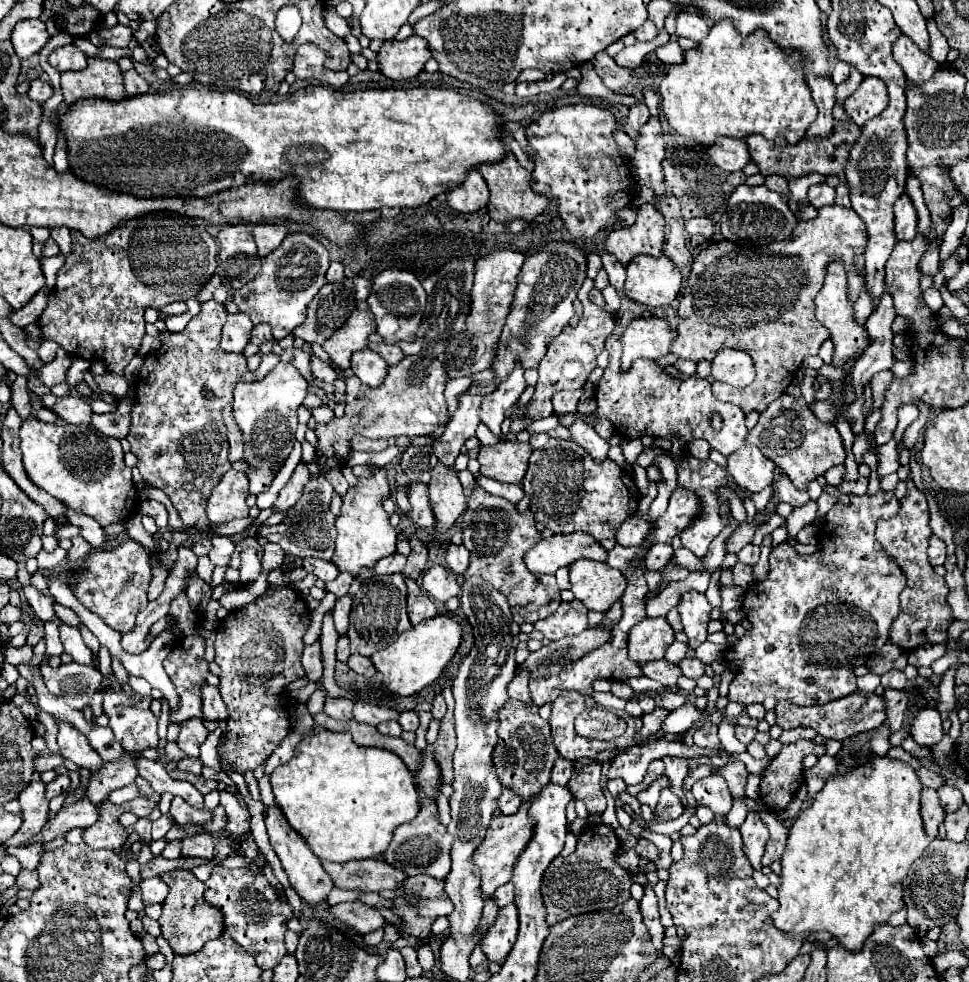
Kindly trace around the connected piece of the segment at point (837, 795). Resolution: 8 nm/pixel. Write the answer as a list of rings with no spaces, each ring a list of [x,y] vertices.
[[[888,756],[854,768],[854,772],[846,776],[836,774],[830,778],[808,810],[798,814],[790,830],[788,846],[782,854],[778,886],[780,908],[770,914],[774,926],[788,936],[828,932],[848,952],[860,952],[874,928],[886,924],[894,912],[904,908],[902,880],[912,862],[918,860],[928,846],[920,818],[920,790],[922,784],[916,770]]]

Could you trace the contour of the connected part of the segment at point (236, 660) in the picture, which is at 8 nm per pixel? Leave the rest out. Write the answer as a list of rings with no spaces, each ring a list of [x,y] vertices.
[[[270,586],[266,598],[258,598],[234,610],[216,626],[216,664],[220,666],[220,696],[228,706],[226,732],[220,746],[220,764],[230,764],[246,774],[260,766],[290,732],[290,714],[280,702],[284,688],[306,676],[300,664],[302,636],[310,624],[308,606],[290,586]]]

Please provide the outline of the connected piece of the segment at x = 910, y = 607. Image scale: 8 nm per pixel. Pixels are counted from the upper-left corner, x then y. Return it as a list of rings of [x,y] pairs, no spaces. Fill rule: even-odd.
[[[908,478],[906,496],[900,500],[900,510],[888,520],[878,520],[876,540],[882,544],[886,554],[896,560],[900,570],[906,574],[906,588],[902,590],[902,610],[890,628],[890,642],[910,652],[922,644],[942,644],[946,640],[946,630],[950,626],[950,606],[946,604],[948,586],[942,576],[936,576],[928,562],[928,538],[930,528],[930,508],[922,490]]]

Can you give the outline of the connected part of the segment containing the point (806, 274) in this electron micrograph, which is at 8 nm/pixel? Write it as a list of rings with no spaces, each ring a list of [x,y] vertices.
[[[834,204],[834,206],[820,208],[816,218],[798,222],[794,228],[794,236],[790,240],[774,242],[768,246],[738,246],[730,240],[708,244],[692,264],[692,272],[684,288],[684,296],[678,306],[679,324],[676,329],[676,341],[672,344],[671,351],[676,352],[680,358],[695,363],[700,360],[712,362],[718,350],[722,348],[740,348],[750,352],[758,375],[756,382],[750,388],[744,388],[742,402],[736,404],[742,408],[744,414],[752,410],[764,412],[766,406],[778,396],[782,396],[786,388],[792,384],[794,372],[798,370],[802,360],[808,354],[816,354],[822,342],[830,340],[828,328],[824,328],[814,316],[814,298],[824,284],[830,262],[836,260],[844,264],[850,276],[850,302],[858,300],[862,292],[864,276],[862,272],[858,272],[854,256],[864,252],[866,242],[868,242],[866,224],[860,220],[860,216],[852,208]]]

